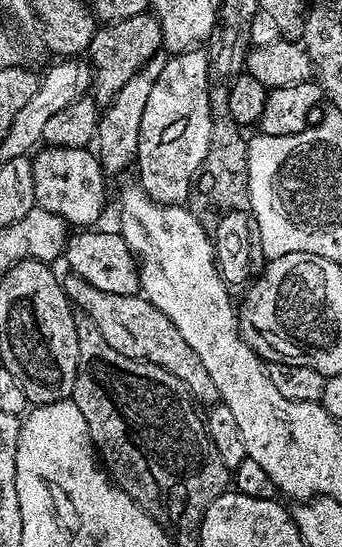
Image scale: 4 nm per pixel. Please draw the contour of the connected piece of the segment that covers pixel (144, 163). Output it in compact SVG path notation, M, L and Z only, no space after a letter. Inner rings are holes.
M203 47L189 52L178 52L168 56L166 70L154 82L146 111L142 114L142 130L138 130L138 154L135 171L140 171L138 186L154 202L183 205L192 195L194 181L199 177L208 156L212 111L208 97L208 54Z

